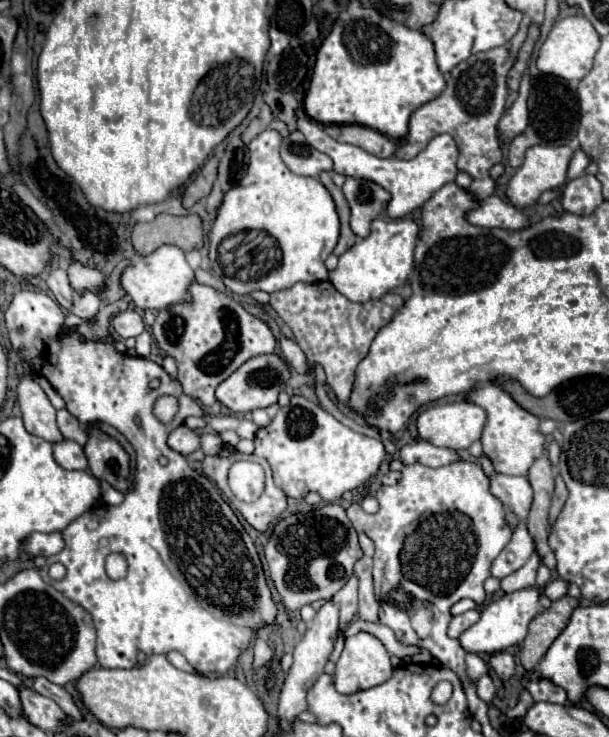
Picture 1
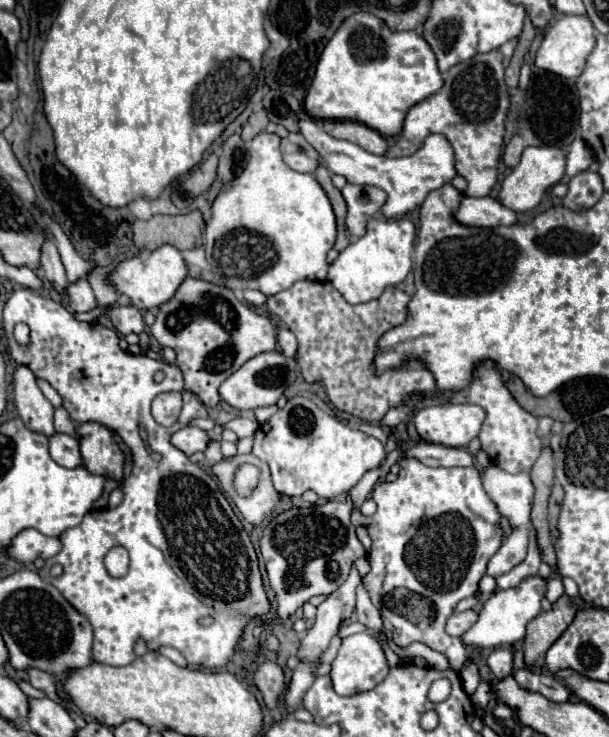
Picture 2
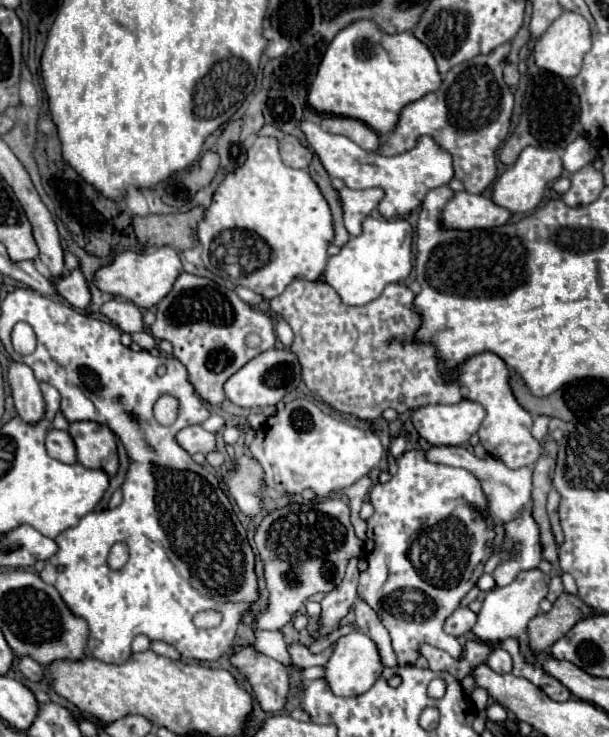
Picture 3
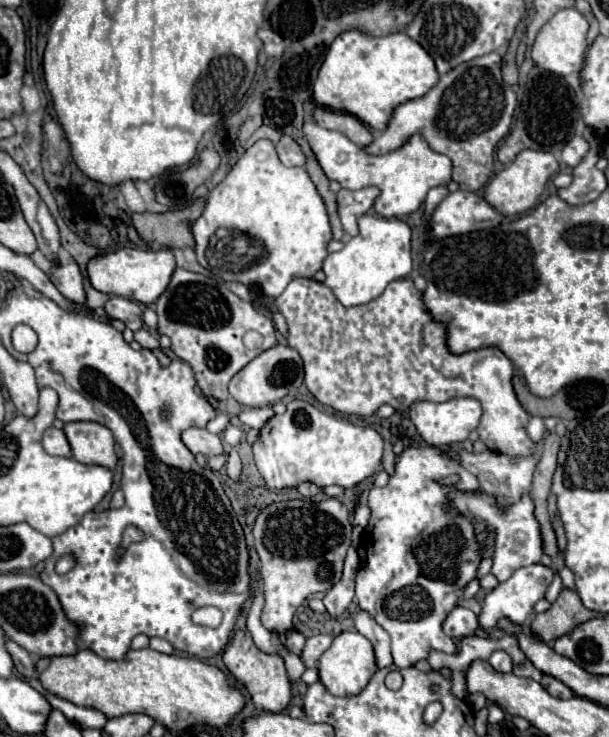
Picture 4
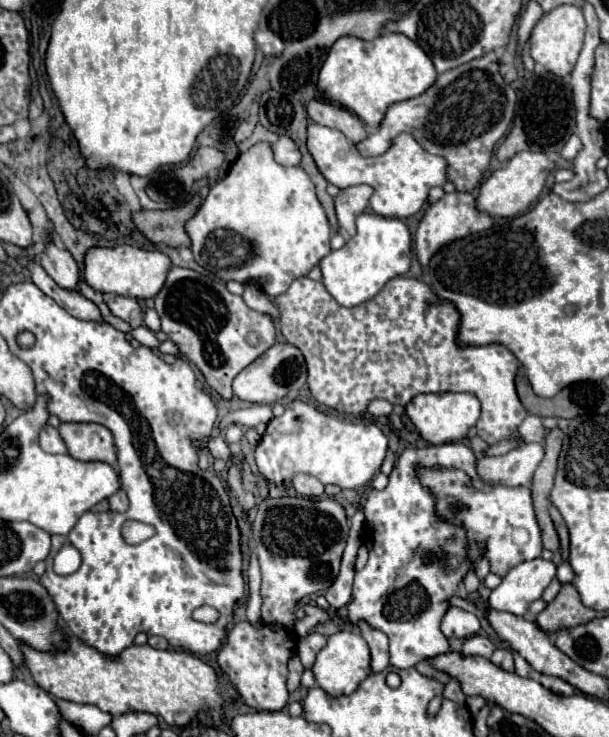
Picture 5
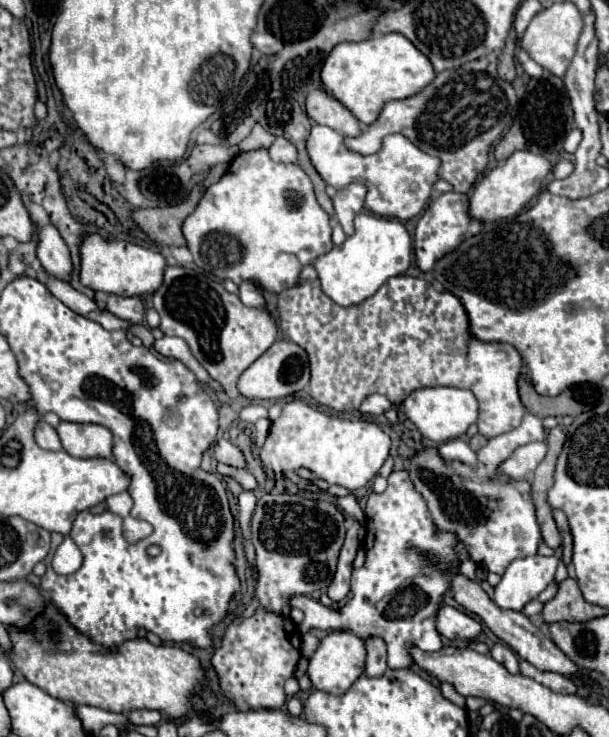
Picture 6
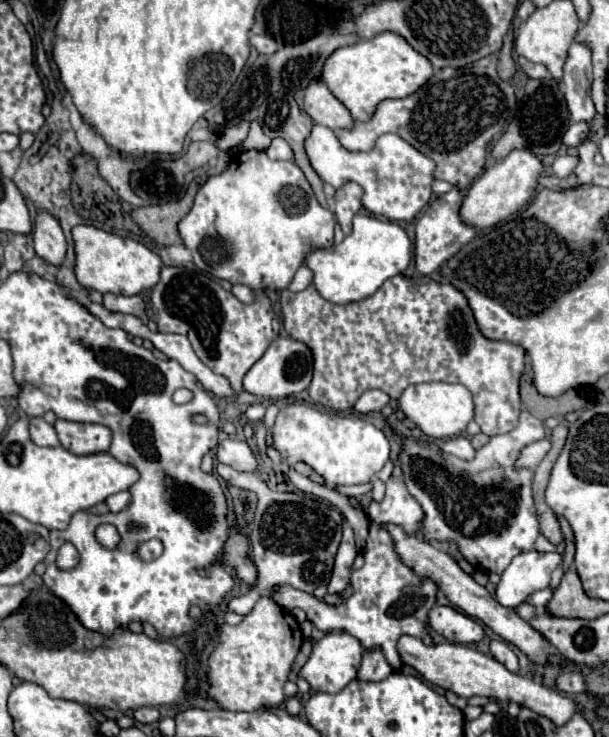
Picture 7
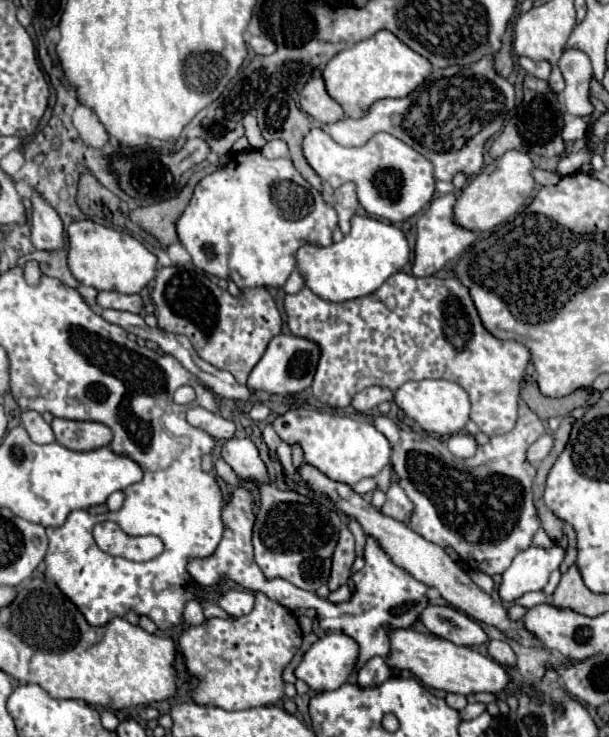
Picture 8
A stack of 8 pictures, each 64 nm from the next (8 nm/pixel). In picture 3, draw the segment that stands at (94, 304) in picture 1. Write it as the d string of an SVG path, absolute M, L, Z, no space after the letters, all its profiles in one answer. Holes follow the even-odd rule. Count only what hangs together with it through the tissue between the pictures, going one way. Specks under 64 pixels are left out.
M78 268L66 270L64 276L58 278L56 290L70 306L74 306L78 310L88 308L88 304L90 304L90 290L88 290L88 284Z

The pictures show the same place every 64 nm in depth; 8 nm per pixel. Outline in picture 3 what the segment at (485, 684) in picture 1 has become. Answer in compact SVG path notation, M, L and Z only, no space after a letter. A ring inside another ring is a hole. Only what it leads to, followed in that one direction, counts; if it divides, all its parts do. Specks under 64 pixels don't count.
M476 688L476 690L470 694L470 700L472 700L474 708L478 708L478 710L484 710L484 708L488 706L488 694L486 694L484 688Z

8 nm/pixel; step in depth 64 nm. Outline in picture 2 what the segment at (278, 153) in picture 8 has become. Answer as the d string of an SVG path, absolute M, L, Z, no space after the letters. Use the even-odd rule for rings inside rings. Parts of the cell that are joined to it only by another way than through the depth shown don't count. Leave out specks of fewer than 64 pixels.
M288 134L282 140L282 158L296 172L312 174L318 166L318 152L304 140L302 134Z

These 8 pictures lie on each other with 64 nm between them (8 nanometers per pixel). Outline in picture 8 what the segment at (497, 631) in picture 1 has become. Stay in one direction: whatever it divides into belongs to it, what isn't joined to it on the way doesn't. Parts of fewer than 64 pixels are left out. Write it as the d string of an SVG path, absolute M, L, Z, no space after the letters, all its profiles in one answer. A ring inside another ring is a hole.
M554 544L552 548L530 546L522 550L502 574L502 584L498 588L502 600L516 600L518 596L534 590L542 590L550 574L562 564L564 548Z

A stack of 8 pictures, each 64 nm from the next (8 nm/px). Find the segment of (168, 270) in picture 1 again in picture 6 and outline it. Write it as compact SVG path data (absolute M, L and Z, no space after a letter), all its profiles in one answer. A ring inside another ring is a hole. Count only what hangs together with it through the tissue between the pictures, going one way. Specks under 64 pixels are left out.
M96 232L82 236L80 258L80 282L96 292L118 296L142 296L156 292L156 288L162 284L162 274L166 268L162 254L132 242L106 240Z

